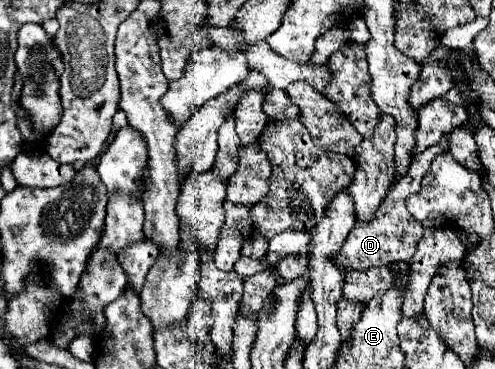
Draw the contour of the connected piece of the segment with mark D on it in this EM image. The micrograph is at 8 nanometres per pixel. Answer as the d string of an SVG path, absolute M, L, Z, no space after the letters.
M444 136L440 140L440 144L436 144L436 146L428 148L426 152L418 154L412 160L408 172L390 184L388 196L382 200L382 204L374 212L372 220L354 224L354 228L348 234L348 240L344 242L340 252L332 254L332 262L336 264L336 268L340 272L344 268L346 270L350 270L350 268L352 270L366 270L366 268L372 268L372 266L388 266L392 262L408 262L414 256L424 228L420 228L420 224L416 224L416 220L412 220L412 216L408 216L408 208L406 208L404 200L410 194L416 194L420 190L420 180L428 172L434 156L440 154L440 152L446 152L446 148L448 148L448 136Z

